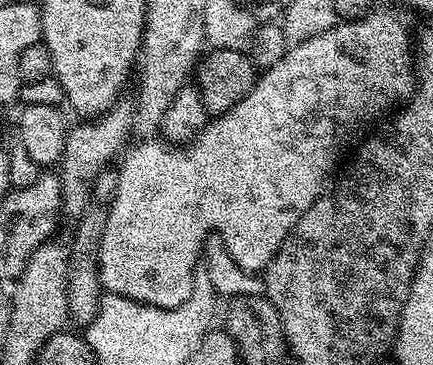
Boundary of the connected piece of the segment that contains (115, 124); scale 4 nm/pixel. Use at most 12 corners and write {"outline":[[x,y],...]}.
{"outline":[[134,101],[72,125],[59,161],[61,211],[76,222],[99,174],[134,135]]}

